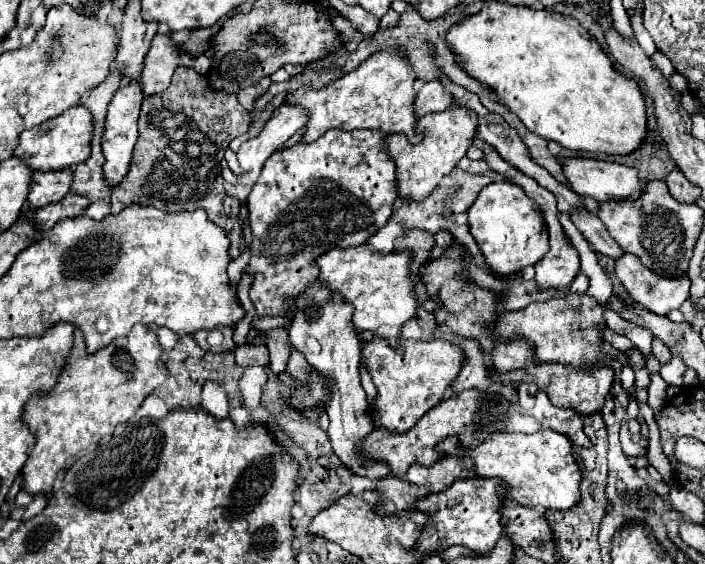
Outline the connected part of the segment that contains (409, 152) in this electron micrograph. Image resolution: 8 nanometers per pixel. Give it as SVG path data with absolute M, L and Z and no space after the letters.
M464 107L446 109L442 113L430 113L418 119L416 135L422 135L422 141L412 145L406 141L406 135L388 135L384 139L386 155L396 163L396 191L400 199L422 201L426 199L446 177L456 163L466 155L476 135L476 115Z

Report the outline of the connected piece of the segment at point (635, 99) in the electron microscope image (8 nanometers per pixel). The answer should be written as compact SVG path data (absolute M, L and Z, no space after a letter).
M484 1L478 13L468 15L446 33L446 43L456 55L456 63L470 77L494 89L498 101L516 113L526 129L544 139L552 139L572 151L628 155L646 135L644 97L638 85L620 75L596 39L586 29L582 35L582 25L568 15L560 15L550 9Z

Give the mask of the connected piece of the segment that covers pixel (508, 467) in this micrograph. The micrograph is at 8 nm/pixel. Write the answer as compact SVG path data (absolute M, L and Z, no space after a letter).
M540 429L538 433L496 433L488 437L480 447L466 449L474 461L474 473L478 477L496 477L506 483L504 499L518 505L540 505L552 511L566 511L580 501L580 469L570 451L572 443L552 431Z

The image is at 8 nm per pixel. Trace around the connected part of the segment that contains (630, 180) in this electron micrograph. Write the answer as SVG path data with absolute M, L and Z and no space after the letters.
M568 157L562 159L564 177L568 179L570 187L584 197L592 197L596 201L610 201L610 199L636 199L642 193L642 183L638 179L638 171L634 167L626 167L622 163L602 161L602 159L586 159L586 157Z

